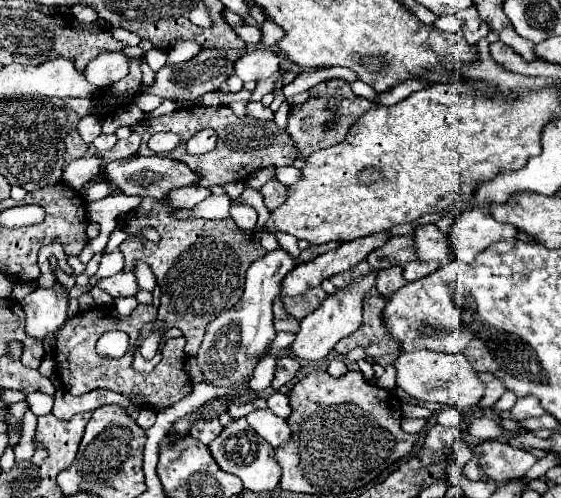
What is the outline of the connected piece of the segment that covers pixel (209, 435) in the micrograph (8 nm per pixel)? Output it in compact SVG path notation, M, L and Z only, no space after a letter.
M196 419L196 423L192 423L192 431L190 435L194 439L198 439L204 445L210 445L212 439L222 431L222 425L218 419Z

